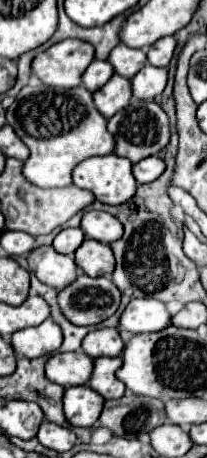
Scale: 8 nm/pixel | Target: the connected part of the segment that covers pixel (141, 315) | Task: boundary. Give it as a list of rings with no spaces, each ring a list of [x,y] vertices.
[[[143,297],[143,299],[133,299],[121,319],[119,319],[119,327],[137,335],[137,333],[153,333],[153,331],[161,331],[169,325],[169,311],[167,307],[151,297]]]

